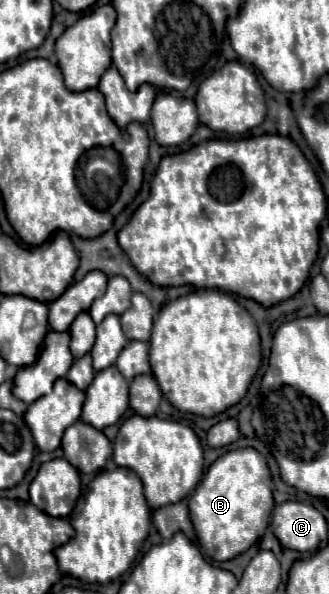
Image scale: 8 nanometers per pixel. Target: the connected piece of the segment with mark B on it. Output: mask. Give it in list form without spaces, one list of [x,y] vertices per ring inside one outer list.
[[[240,448],[220,456],[188,500],[190,520],[202,550],[216,562],[232,560],[262,538],[274,508],[272,476],[264,456],[254,448]]]

